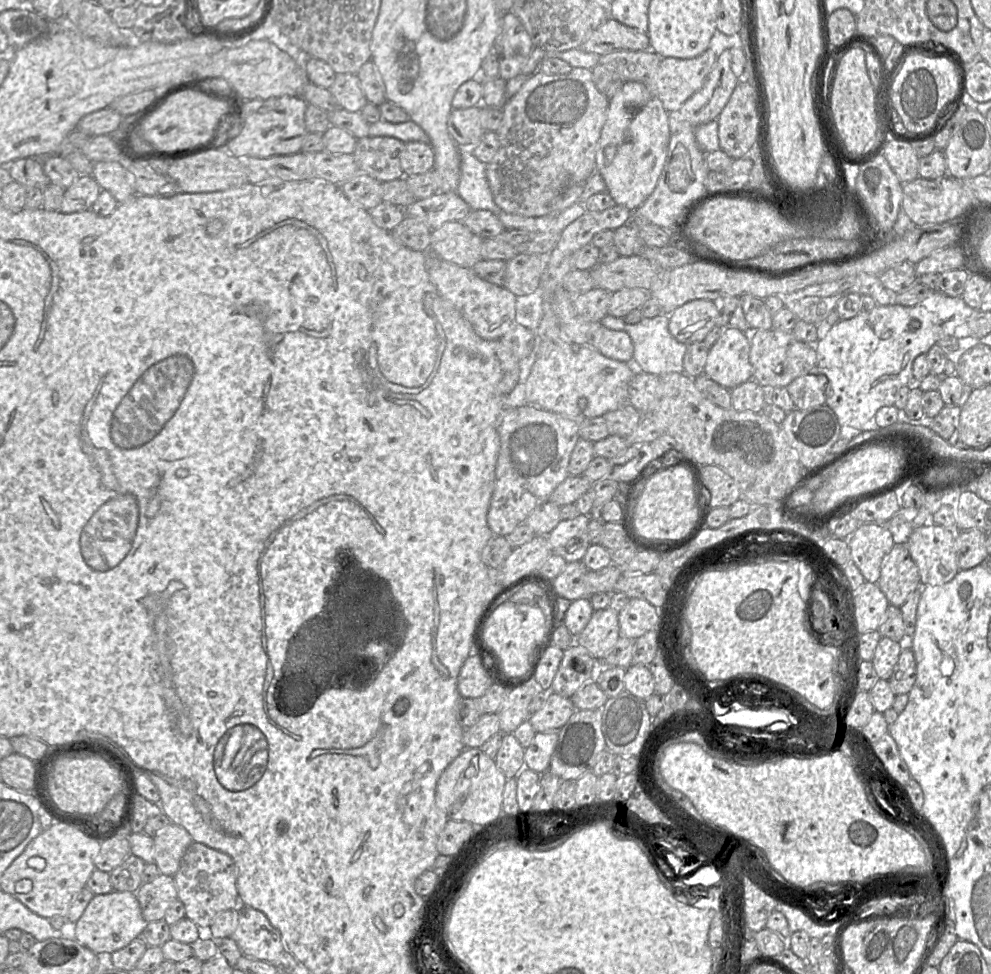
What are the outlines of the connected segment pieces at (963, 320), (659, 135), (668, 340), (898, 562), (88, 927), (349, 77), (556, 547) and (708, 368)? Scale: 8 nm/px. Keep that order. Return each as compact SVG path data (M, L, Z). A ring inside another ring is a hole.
M934 291L914 306L877 304L870 311L860 311L855 317L834 324L814 346L817 367L828 379L825 404L836 414L840 426L860 431L882 431L874 423L876 412L884 406L894 405L898 390L912 385L916 357L927 354L945 336L969 337L968 318L973 311L962 297ZM912 319L920 321L918 329L911 329Z
M624 82L620 90L609 100L607 119L596 152L595 172L602 176L606 192L616 205L635 211L652 194L666 161L670 137L669 112L664 109L661 101L648 90L645 83Z
M608 314L600 322L609 329L627 332L634 346L632 365L637 370L655 375L684 372L683 358L688 345L679 342L671 335L669 315L661 314L653 318L642 318L636 324L627 324L623 318Z
M906 543L894 544L884 556L876 584L895 607L901 607L912 592L922 588L918 568Z
M112 891L94 895L78 921L73 924L72 934L81 945L95 954L113 953L141 937L148 922L143 917L136 893Z
M336 74L334 83L328 88L341 107L350 112L359 112L367 103L357 74Z
M579 514L571 520L561 520L547 535L552 553L566 562L581 561L590 546L588 524L590 516Z
M726 327L710 347L703 374L728 390L753 379L750 333Z

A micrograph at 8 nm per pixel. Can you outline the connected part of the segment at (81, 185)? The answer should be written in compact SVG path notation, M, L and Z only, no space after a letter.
M80 175L65 189L59 212L73 213L91 209L102 188L92 175Z

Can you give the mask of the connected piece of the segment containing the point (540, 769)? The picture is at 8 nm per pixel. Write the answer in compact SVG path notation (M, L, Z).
M558 731L536 733L529 747L524 750L524 768L538 774L547 772L557 741Z

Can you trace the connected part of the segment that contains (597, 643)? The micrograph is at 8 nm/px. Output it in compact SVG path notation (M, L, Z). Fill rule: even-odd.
M607 607L594 611L575 643L584 647L597 661L602 662L620 638L618 613Z

